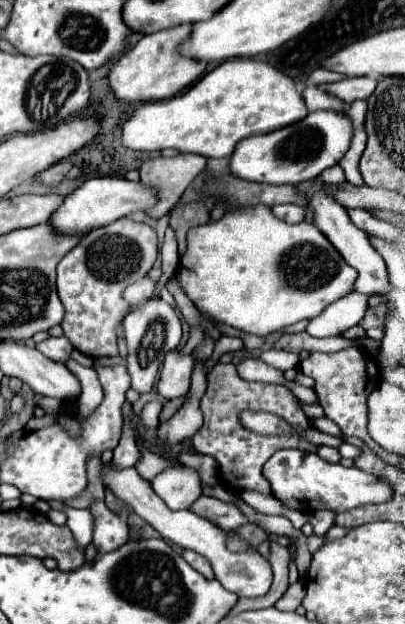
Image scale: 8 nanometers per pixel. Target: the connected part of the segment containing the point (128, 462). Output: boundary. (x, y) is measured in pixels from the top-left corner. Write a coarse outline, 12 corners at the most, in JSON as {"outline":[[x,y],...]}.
{"outline":[[132,404],[122,406],[124,430],[112,462],[130,468],[140,458],[134,440]]}

